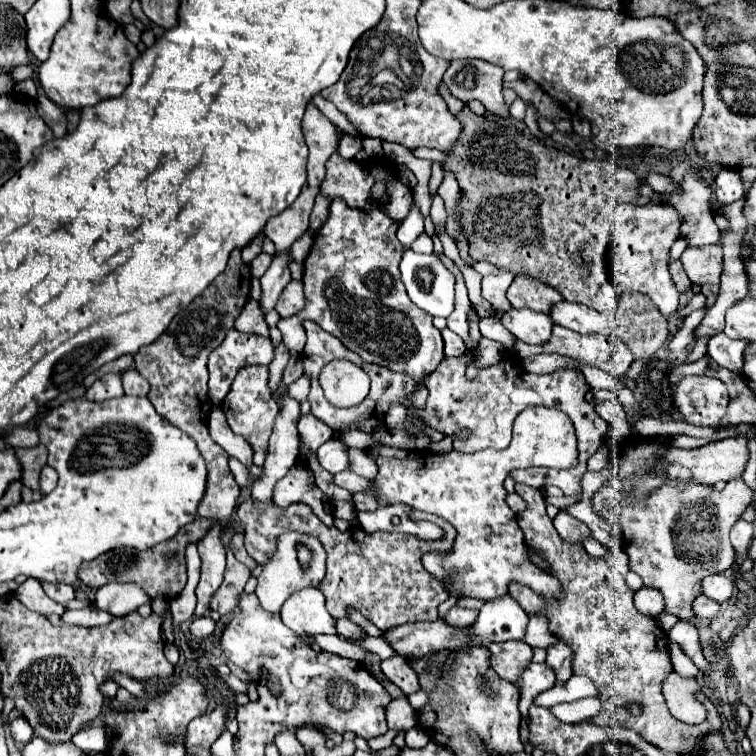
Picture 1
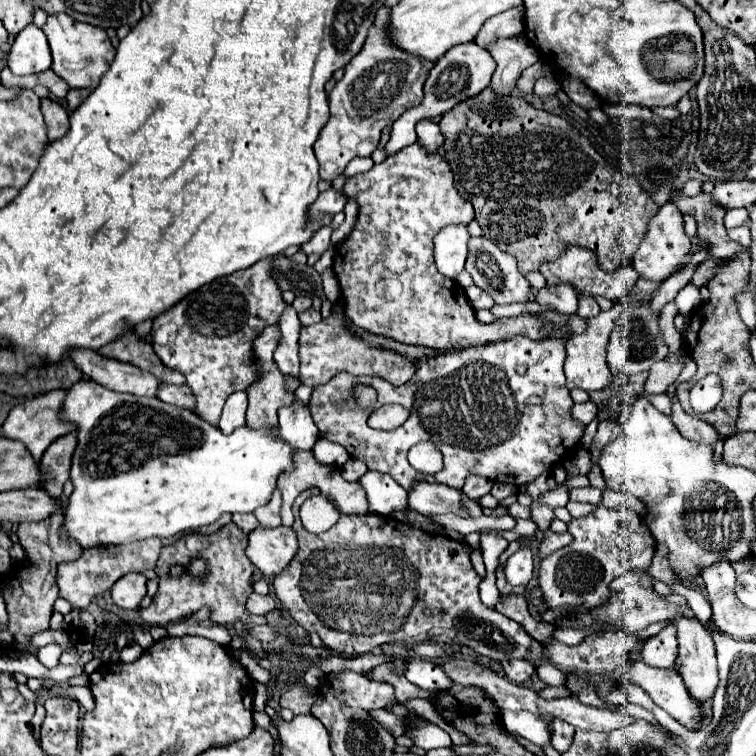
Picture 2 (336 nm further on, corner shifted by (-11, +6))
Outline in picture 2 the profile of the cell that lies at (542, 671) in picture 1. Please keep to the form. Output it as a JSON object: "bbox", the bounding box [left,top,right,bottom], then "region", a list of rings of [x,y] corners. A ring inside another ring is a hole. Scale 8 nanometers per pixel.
{"bbox":[501,660,535,684],"region":[[[503,660],[501,662],[501,672],[505,674],[505,678],[509,678],[515,684],[523,684],[531,678],[531,674],[535,672],[533,666],[527,660]]]}

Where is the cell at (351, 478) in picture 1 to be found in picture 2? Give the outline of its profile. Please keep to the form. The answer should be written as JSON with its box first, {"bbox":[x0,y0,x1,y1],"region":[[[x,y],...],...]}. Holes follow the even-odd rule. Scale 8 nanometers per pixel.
{"bbox":[409,482,469,518],"region":[[[419,482],[415,488],[409,492],[409,506],[417,512],[423,514],[457,514],[467,518],[469,512],[461,504],[461,492],[455,488],[447,488],[441,484],[429,484],[429,482]]]}

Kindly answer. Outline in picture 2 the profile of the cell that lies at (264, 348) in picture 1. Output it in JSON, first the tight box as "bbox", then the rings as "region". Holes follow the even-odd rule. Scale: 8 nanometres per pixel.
{"bbox":[299,300,415,388],"region":[[[341,300],[333,302],[331,316],[327,320],[321,320],[309,328],[301,328],[299,358],[301,358],[301,382],[311,388],[323,382],[329,382],[339,372],[349,372],[355,376],[361,376],[361,374],[379,376],[393,386],[401,386],[409,382],[415,374],[415,360],[411,358],[407,360],[407,356],[399,356],[393,350],[373,346],[363,338],[355,336],[347,324],[347,316]]]}

